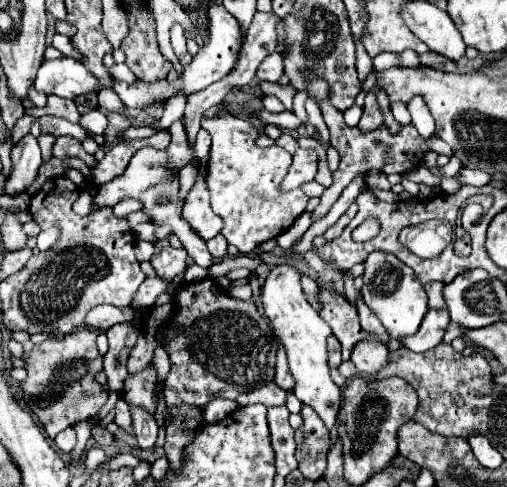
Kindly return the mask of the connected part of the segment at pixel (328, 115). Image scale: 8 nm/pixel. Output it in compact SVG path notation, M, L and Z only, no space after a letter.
M308 78L308 96L316 100L316 104L320 106L322 110L322 116L324 116L324 122L330 130L330 144L340 152L340 166L338 170L334 172L334 182L330 188L324 190L322 198L320 198L320 204L316 206L316 210L312 214L320 214L320 216L326 216L328 210L332 208L332 204L340 198L342 190L358 176L358 174L366 174L370 170L380 170L384 172L386 176L388 174L404 174L412 168L418 168L420 162L422 162L422 156L426 150L434 150L438 154L446 154L446 156L452 156L452 148L440 140L438 136L430 138L430 140L424 140L414 124L408 124L408 126L402 126L402 130L398 134L392 134L386 126L380 126L378 130L374 132L360 132L358 128L350 128L346 126L343 119L343 112L334 108L328 100L329 88L328 82L324 82L324 78Z

